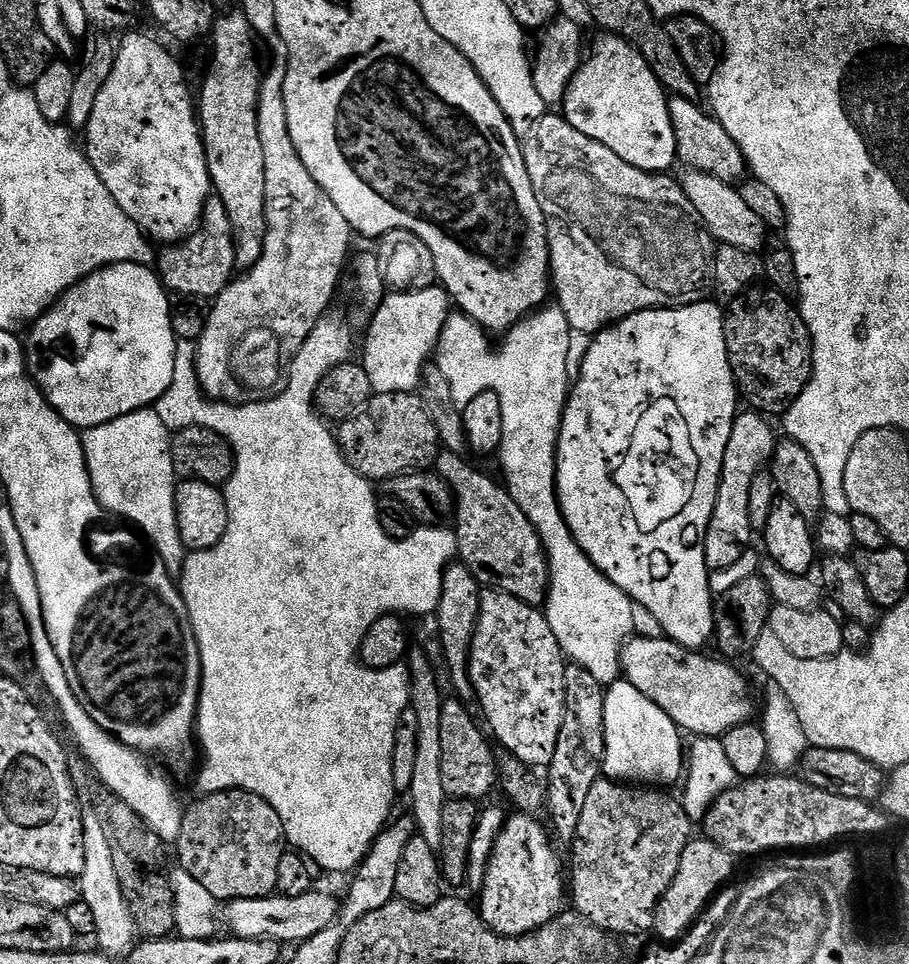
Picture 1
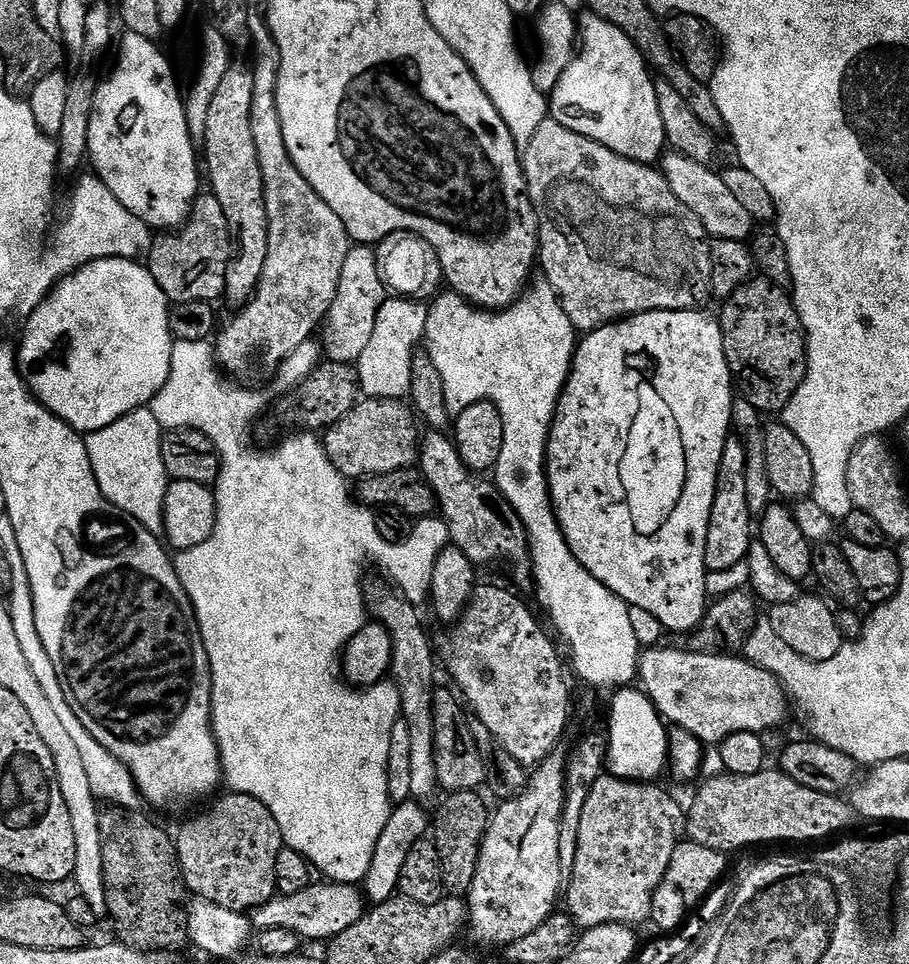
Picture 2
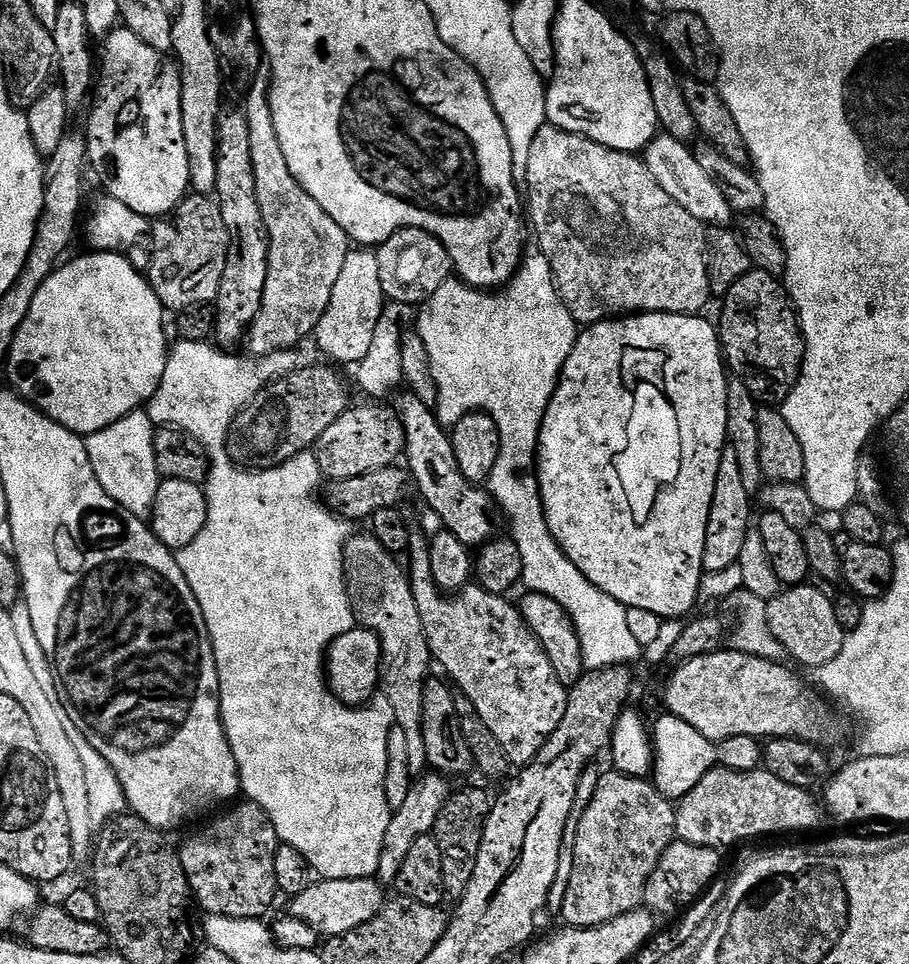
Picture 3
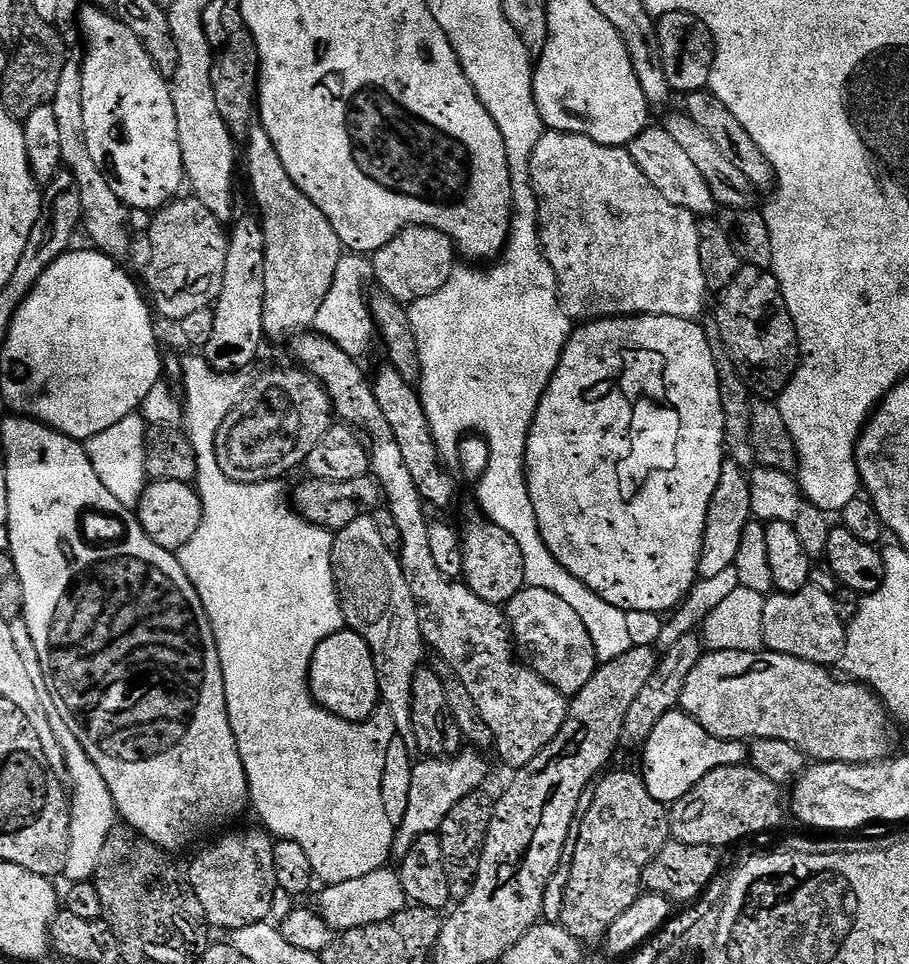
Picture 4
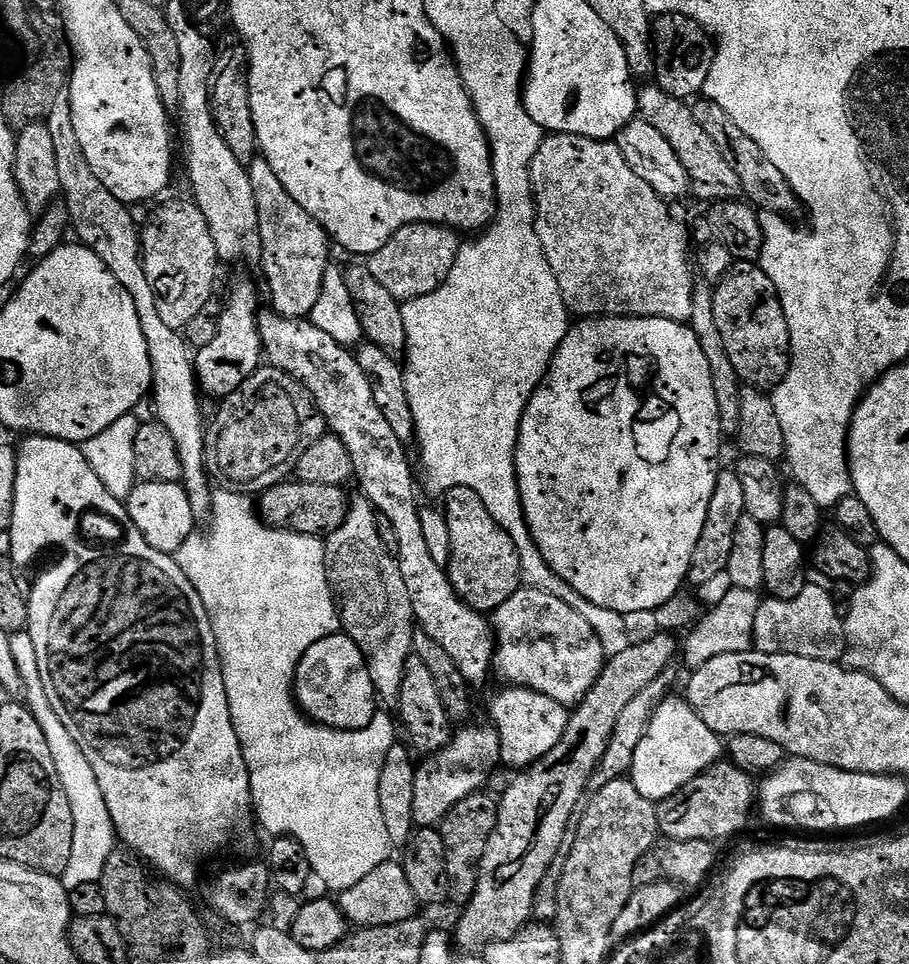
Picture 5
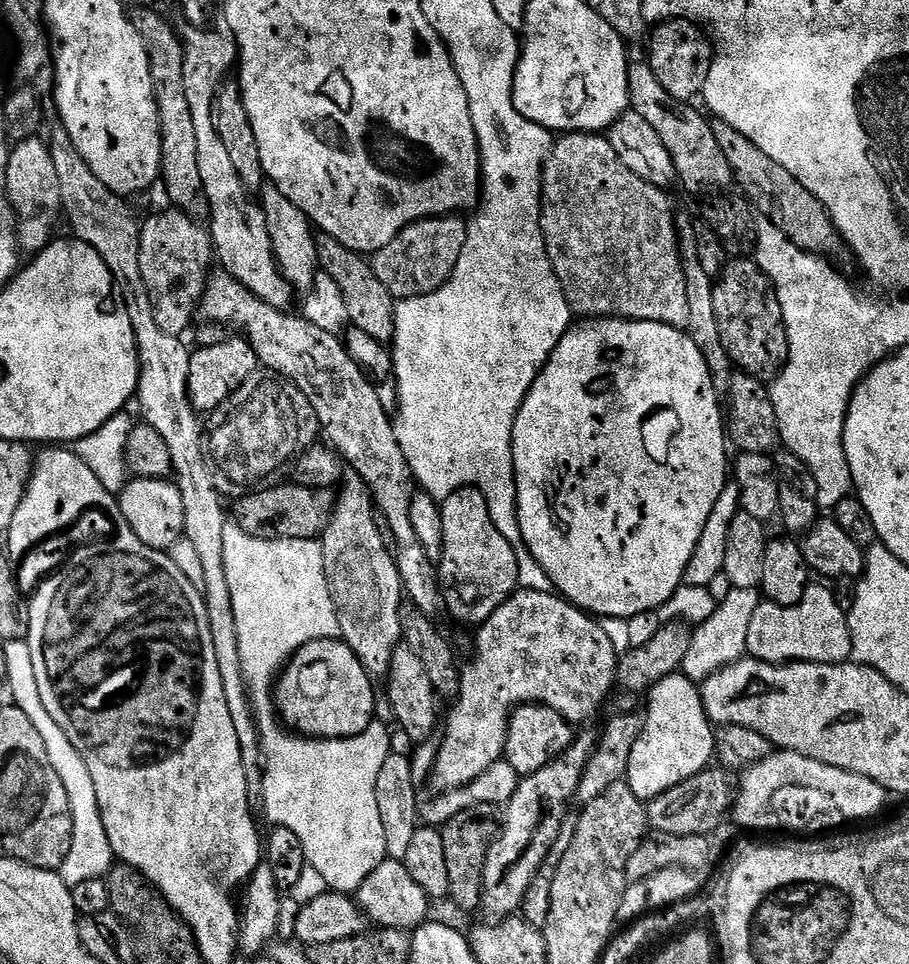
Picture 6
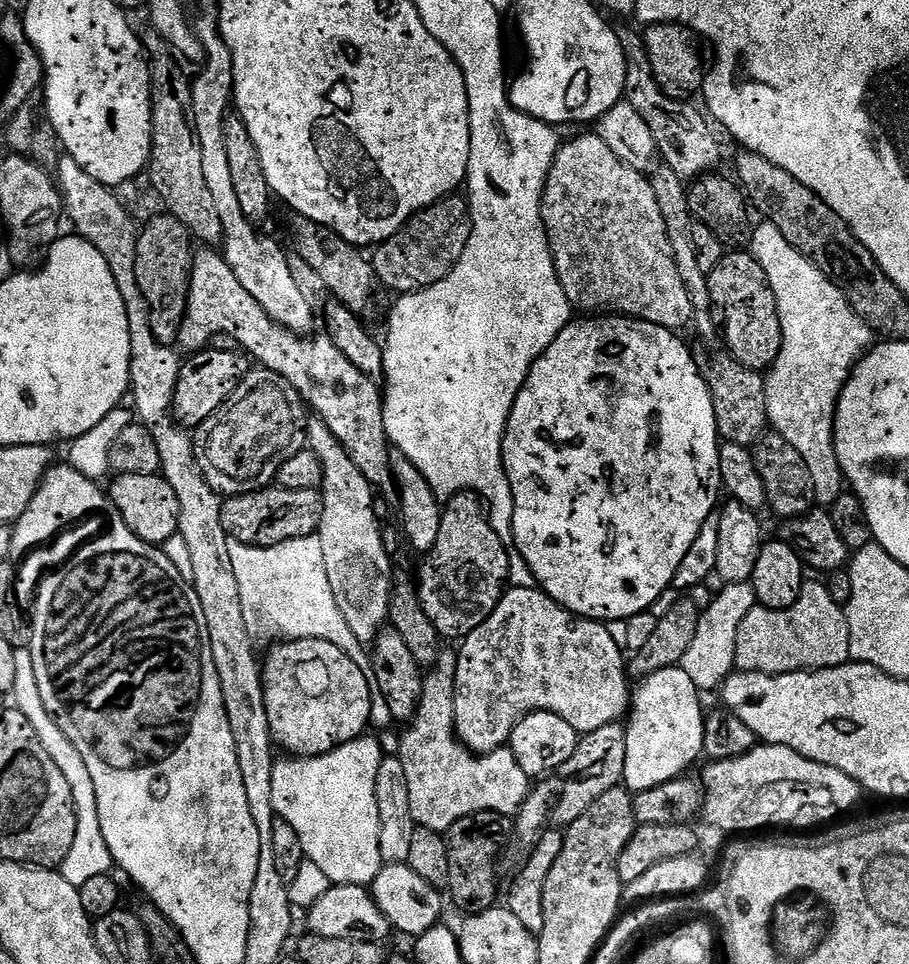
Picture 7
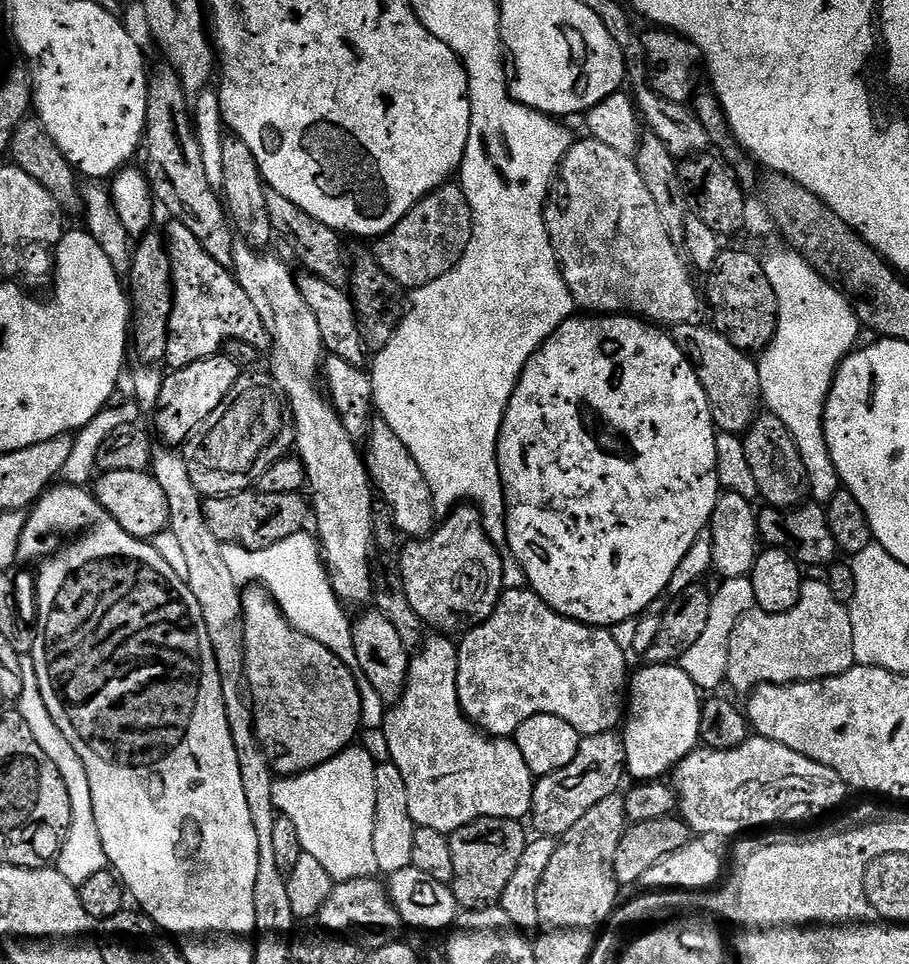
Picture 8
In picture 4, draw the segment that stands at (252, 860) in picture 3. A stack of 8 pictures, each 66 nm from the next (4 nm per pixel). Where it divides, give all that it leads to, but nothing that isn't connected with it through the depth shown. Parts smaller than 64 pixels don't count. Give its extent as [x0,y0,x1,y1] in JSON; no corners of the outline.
[186,829,277,932]

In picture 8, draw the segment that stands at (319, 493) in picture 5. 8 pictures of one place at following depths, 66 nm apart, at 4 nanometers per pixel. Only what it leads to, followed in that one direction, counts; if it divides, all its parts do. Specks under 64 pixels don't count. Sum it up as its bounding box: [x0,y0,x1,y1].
[204,490,310,552]

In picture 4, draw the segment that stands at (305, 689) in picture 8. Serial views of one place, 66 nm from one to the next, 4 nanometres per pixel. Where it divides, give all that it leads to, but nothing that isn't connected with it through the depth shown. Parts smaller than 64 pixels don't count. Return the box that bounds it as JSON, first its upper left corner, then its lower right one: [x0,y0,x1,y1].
[308,630,382,724]

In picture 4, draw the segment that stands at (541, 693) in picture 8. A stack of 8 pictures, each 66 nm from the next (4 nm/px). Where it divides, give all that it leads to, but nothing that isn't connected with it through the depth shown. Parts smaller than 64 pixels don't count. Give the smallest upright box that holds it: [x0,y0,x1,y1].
[391,586,598,858]

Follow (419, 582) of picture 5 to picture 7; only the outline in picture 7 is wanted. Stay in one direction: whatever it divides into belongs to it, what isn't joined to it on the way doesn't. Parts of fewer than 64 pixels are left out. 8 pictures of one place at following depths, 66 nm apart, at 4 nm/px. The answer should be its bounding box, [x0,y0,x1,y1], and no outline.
[178,250,398,497]

